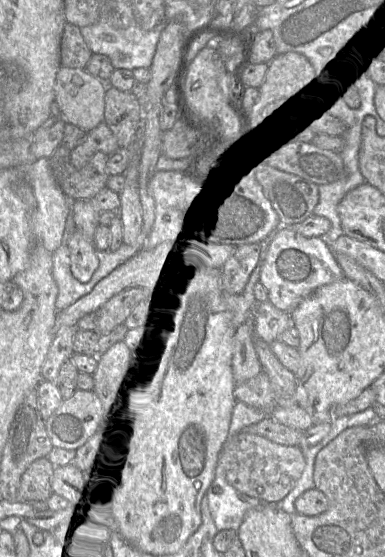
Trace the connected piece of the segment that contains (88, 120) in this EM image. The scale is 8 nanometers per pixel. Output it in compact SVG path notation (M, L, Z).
M60 66L54 83L54 102L65 123L73 124L86 133L104 121L105 92L108 85L89 74L85 69Z

